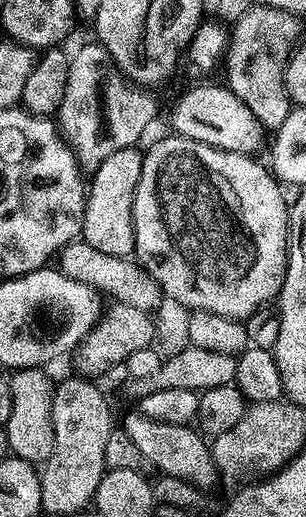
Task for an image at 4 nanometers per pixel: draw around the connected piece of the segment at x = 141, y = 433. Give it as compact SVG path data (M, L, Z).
M140 413L127 416L123 430L127 437L131 437L131 441L135 441L139 453L143 453L146 464L153 466L154 463L162 471L162 476L176 479L180 484L189 483L198 489L213 487L219 483L219 472L213 460L210 444L200 430L184 423L151 421Z

